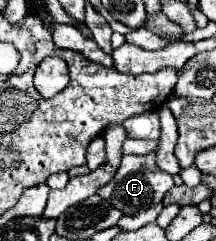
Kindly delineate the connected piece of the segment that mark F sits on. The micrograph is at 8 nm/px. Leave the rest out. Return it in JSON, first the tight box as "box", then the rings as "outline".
{"box":[97,154,173,214],"outline":[[[145,154],[145,156],[123,156],[121,166],[113,176],[113,180],[105,184],[101,190],[97,190],[97,194],[115,208],[123,210],[123,214],[137,214],[141,210],[159,204],[171,188],[173,188],[173,176],[163,174],[163,170],[155,166],[155,154]]]}

